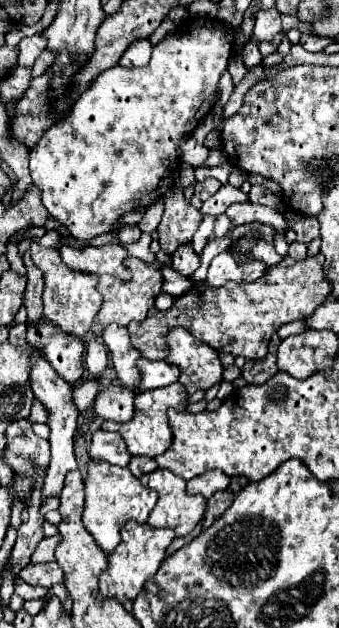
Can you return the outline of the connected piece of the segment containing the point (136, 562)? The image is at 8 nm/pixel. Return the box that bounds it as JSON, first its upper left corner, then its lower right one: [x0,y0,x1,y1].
[99,520,175,602]

